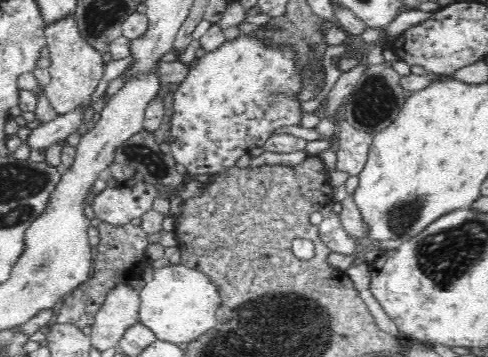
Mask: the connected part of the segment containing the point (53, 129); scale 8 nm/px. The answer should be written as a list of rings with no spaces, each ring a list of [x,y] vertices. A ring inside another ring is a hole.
[[[82,107],[66,115],[59,116],[55,121],[45,123],[31,131],[22,133],[25,145],[29,147],[29,151],[39,151],[45,149],[53,143],[64,141],[69,135],[74,135],[75,128],[84,119],[84,111]]]

